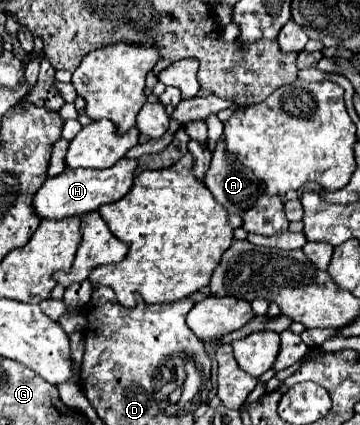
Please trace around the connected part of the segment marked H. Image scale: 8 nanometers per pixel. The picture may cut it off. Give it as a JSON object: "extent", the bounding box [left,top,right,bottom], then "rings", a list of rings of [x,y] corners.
{"extent":[33,159,137,219],"rings":[[[119,159],[113,167],[101,171],[85,171],[85,169],[71,169],[63,171],[57,177],[49,177],[43,187],[37,191],[33,199],[33,207],[41,219],[65,219],[79,213],[97,211],[105,203],[115,203],[129,193],[133,187],[137,169],[137,159]]]}

